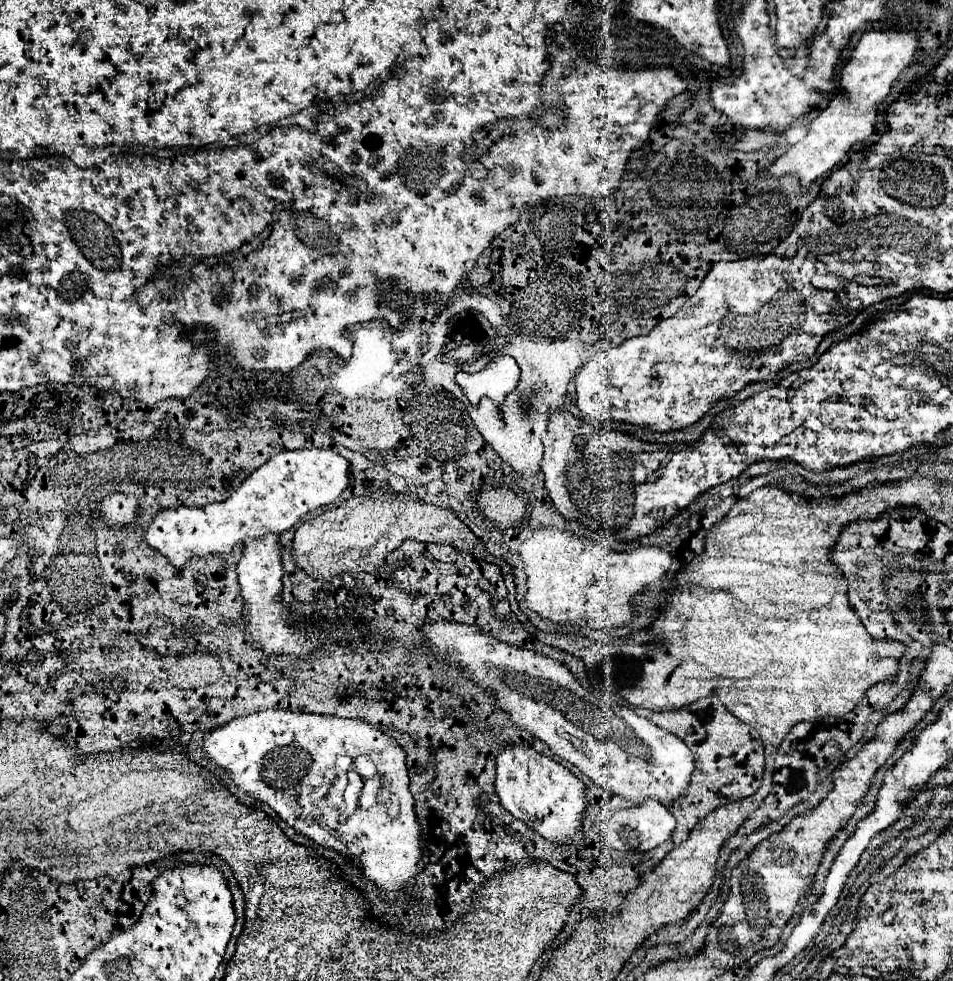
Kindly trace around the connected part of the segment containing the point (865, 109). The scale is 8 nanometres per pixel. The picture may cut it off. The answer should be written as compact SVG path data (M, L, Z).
M867 30L861 34L857 46L851 52L851 58L839 70L839 92L831 98L827 108L811 122L807 136L787 150L771 166L771 174L797 174L801 186L811 186L817 176L831 172L843 162L851 146L873 134L873 122L877 116L877 106L885 102L891 84L897 76L911 64L913 52L919 42L919 32L911 30Z

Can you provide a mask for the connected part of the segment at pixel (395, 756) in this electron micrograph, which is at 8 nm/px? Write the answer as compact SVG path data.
M267 710L233 718L209 730L201 740L201 750L215 766L231 774L239 790L267 804L297 834L353 860L353 864L363 870L365 880L381 890L381 898L401 904L401 908L421 900L419 892L407 890L415 886L417 864L423 856L421 826L413 810L403 750L387 734L371 728L371 724L363 720Z

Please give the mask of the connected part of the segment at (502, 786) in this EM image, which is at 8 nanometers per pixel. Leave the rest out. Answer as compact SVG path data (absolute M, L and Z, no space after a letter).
M507 744L497 756L497 776L495 776L495 790L501 800L501 806L517 820L523 820L529 828L533 828L537 834L541 834L547 842L559 844L559 846L581 846L585 842L583 818L585 810L589 806L589 800L585 798L585 784L569 772L563 764L555 762L553 758L547 758L545 754L539 754L529 744Z

